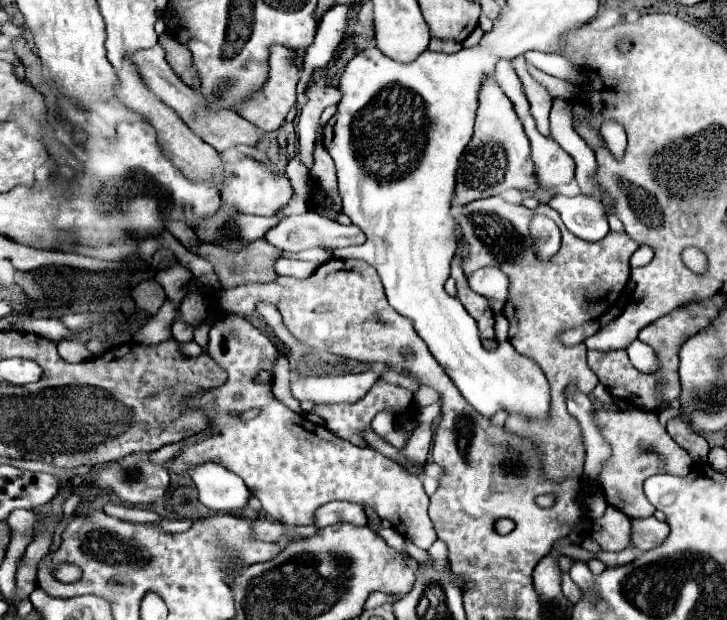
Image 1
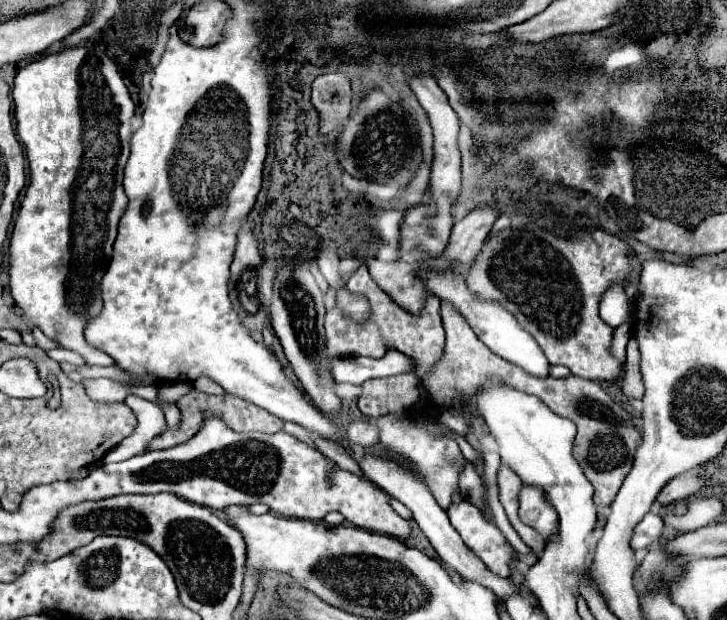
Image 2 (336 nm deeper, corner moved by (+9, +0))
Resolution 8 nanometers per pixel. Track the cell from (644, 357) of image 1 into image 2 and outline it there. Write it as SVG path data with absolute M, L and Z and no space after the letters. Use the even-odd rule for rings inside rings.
M613 285L601 299L601 317L611 327L619 327L627 321L631 309L625 291L619 285Z

